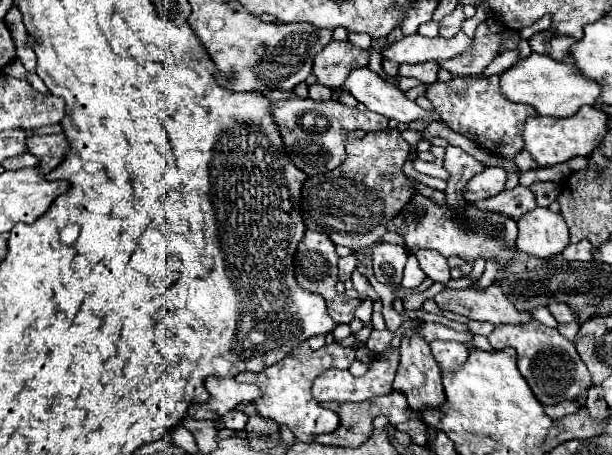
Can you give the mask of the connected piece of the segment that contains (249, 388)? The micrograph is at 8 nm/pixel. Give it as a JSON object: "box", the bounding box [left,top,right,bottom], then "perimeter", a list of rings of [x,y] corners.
{"box":[187,376,259,420],"perimeter":[[[209,376],[205,380],[205,388],[209,392],[207,406],[193,404],[187,412],[195,420],[217,420],[237,404],[253,402],[255,396],[259,396],[259,388],[255,384],[239,384],[233,378]]]}

